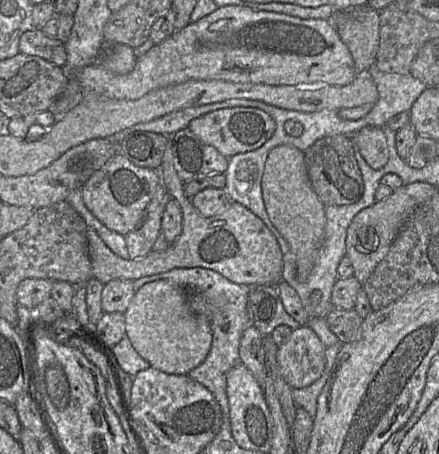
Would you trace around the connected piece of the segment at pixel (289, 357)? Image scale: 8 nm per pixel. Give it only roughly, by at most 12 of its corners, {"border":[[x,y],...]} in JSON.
{"border":[[307,325],[293,330],[277,351],[292,389],[314,383],[325,349]]}

